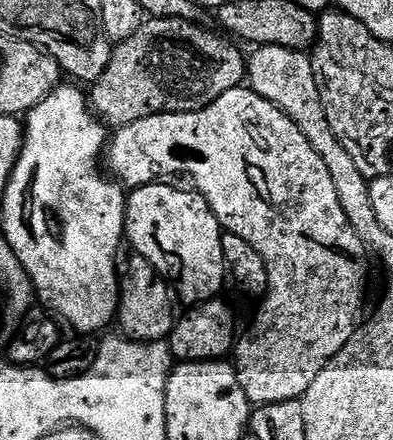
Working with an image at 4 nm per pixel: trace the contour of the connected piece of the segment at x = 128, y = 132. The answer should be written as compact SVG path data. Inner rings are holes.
M238 86L225 92L225 96L213 100L213 104L209 104L203 110L194 110L188 114L158 114L149 116L145 120L137 120L128 126L118 127L110 139L109 154L110 150L112 170L110 173L127 188L146 186L156 181L155 170L160 170L163 174L188 174L195 181L194 189L203 195L204 200L211 205L212 212L219 217L219 224L224 231L241 236L241 240L248 242L261 255L263 261L267 263L269 286L270 290L272 289L271 298L264 300L263 307L260 308L259 315L255 318L255 327L252 328L251 335L248 338L240 337L238 339L237 349L233 354L233 365L239 372L241 388L245 388L247 398L256 407L279 403L291 404L295 402L294 398L302 399L331 359L336 358L353 341L364 321L363 301L367 298L369 247L359 239L359 234L345 216L345 208L341 208L341 200L337 196L333 176L329 176L329 168L325 168L325 160L315 151L313 144L309 144L309 140L303 135L301 128L297 128L297 124L288 114L281 112L269 100L262 98L256 90Z

